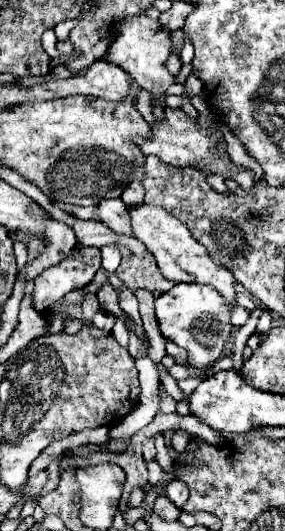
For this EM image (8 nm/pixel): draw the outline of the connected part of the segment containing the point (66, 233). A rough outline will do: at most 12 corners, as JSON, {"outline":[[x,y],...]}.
{"outline":[[56,220],[46,224],[48,248],[30,262],[28,280],[60,262],[77,246],[74,230]]}

